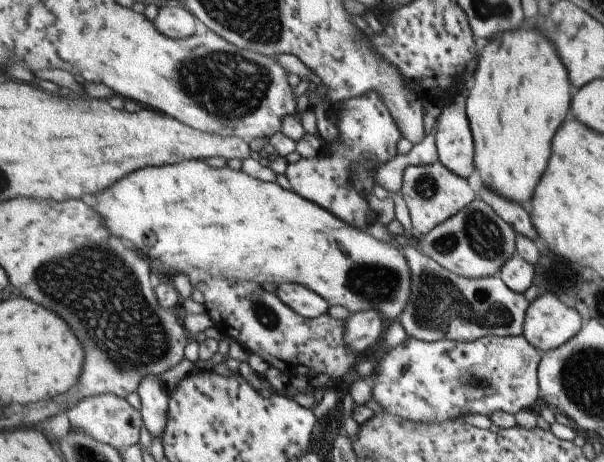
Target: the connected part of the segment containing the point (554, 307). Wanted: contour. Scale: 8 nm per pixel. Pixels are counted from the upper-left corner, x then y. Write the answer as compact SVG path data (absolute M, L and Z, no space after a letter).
M547 293L530 303L524 335L536 349L550 352L573 340L584 323L576 308L567 307L557 295Z

